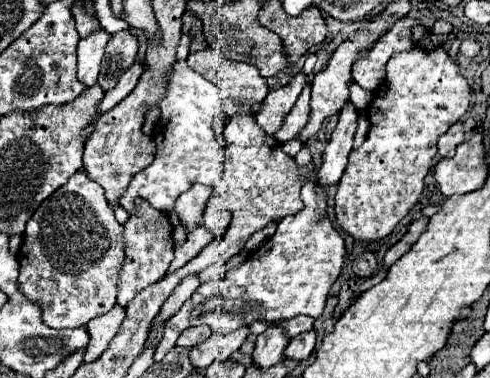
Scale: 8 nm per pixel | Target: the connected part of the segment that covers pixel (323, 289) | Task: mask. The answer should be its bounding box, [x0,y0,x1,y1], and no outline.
[155,179,345,359]

